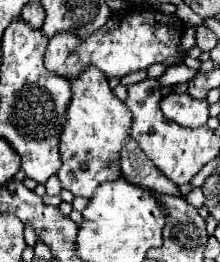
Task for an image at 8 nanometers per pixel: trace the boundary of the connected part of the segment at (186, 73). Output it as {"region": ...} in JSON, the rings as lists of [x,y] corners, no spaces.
{"region":[[[174,65],[174,67],[168,67],[162,77],[158,79],[158,83],[162,87],[168,87],[168,85],[178,85],[178,83],[188,83],[192,77],[196,75],[196,69],[188,69],[186,65]]]}

